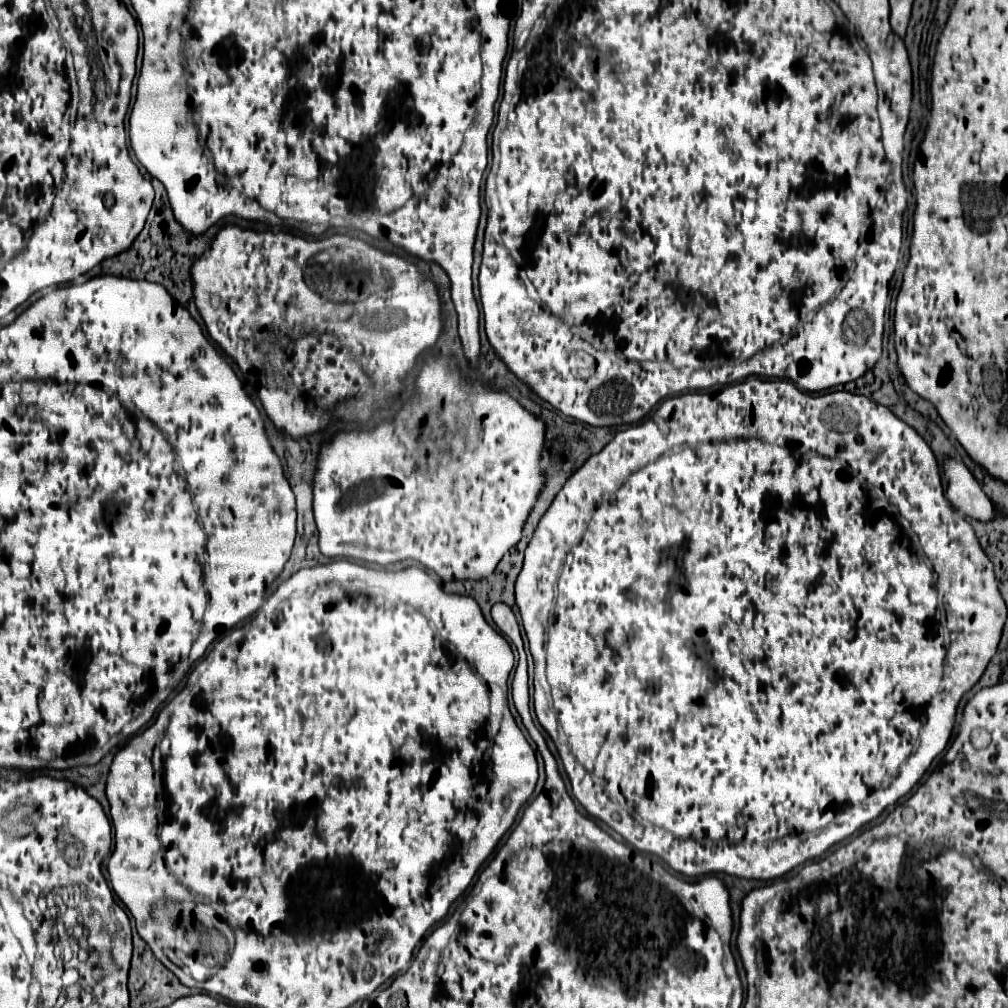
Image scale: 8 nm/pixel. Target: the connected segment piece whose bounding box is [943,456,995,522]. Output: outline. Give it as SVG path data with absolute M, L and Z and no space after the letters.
M943 456L943 472L947 478L947 498L959 510L959 514L979 520L979 522L989 522L993 518L995 510L977 480L971 476L971 472L965 468L961 460Z

